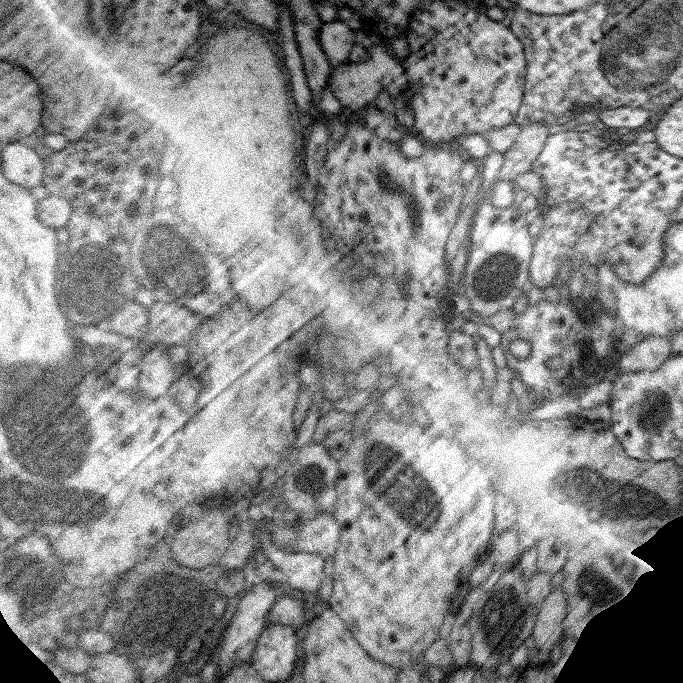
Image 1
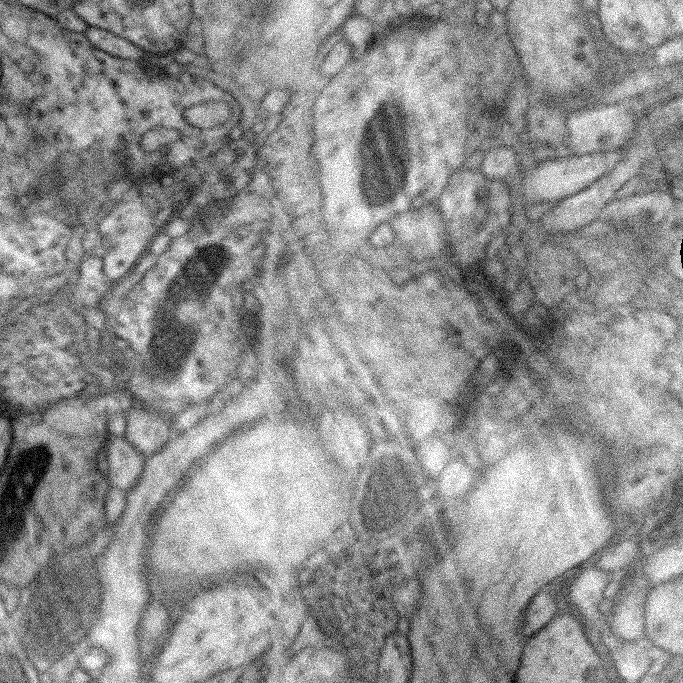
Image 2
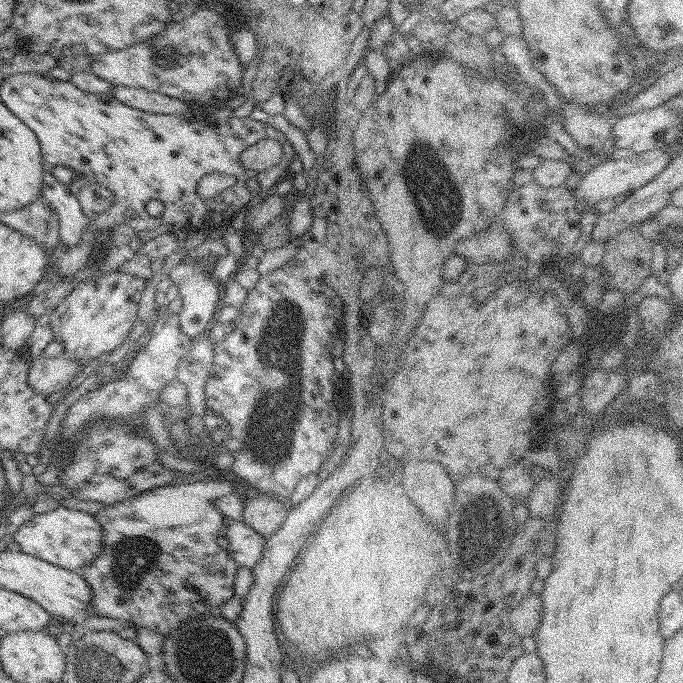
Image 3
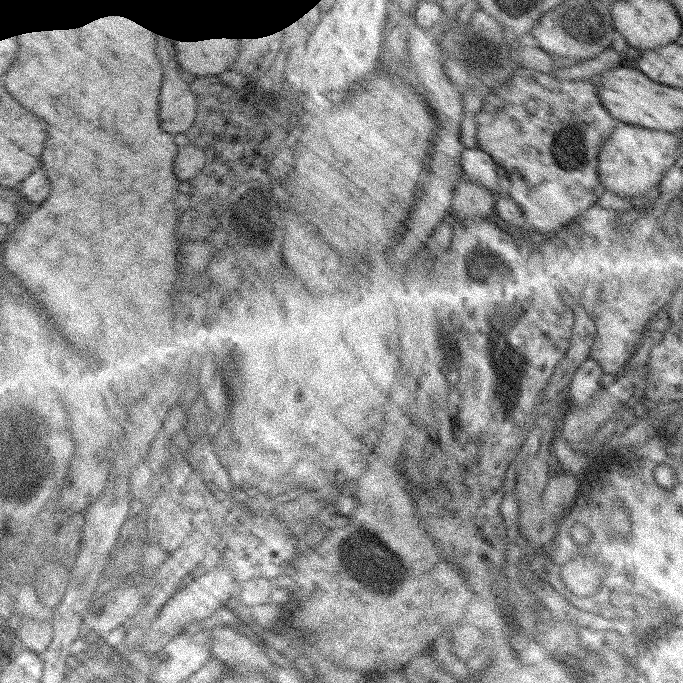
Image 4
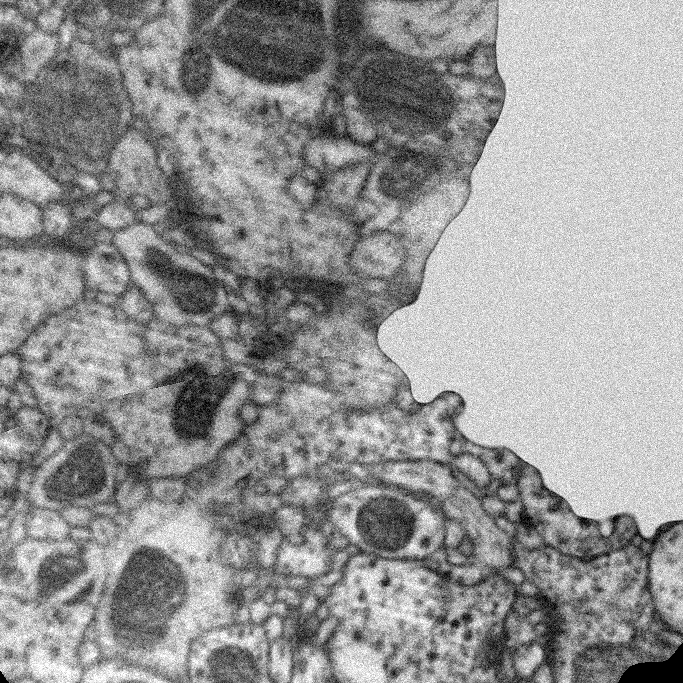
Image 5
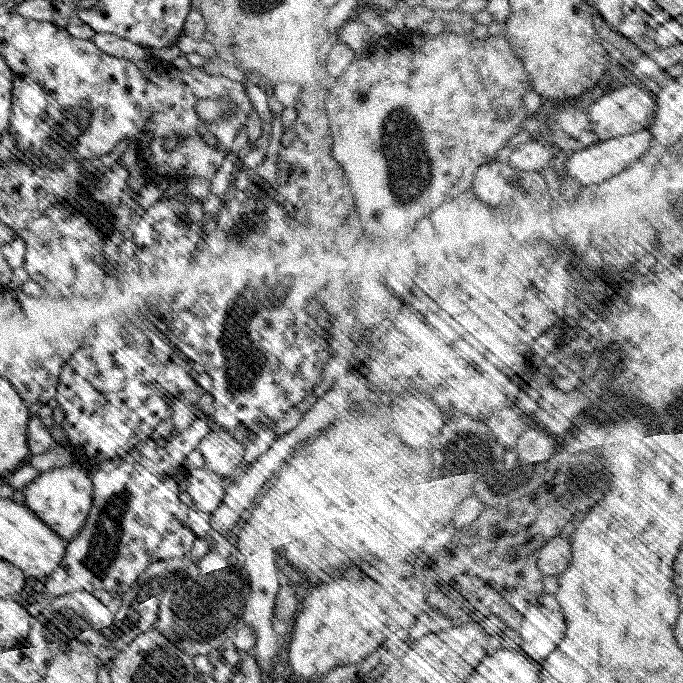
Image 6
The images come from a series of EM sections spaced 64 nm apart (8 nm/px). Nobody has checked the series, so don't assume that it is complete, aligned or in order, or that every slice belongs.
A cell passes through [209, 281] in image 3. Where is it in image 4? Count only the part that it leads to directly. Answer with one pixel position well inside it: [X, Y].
[583, 385]

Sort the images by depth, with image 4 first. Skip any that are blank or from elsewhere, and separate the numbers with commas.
4, 3, 2, 6, 1, 5

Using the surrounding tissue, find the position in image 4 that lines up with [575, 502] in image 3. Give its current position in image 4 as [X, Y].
[158, 259]

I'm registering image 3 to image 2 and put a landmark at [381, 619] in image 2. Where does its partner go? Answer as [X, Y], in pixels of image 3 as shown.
[504, 649]

